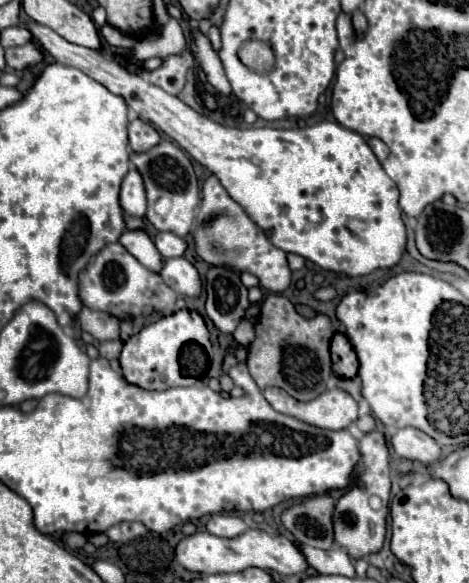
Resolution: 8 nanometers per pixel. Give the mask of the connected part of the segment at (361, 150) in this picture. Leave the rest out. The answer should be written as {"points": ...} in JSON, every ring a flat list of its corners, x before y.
{"points":[[33,20,25,22,25,26,33,32,35,42,51,54,57,62,79,68,87,76,101,82,113,94,121,96,129,108,135,110,141,118,149,120,169,138,173,138,183,150,187,150,199,164,211,170,229,196,239,202,245,212,255,220,255,224,269,234,269,240,285,250,295,252,317,266,333,272,343,272,347,276,363,276,377,268,395,266,405,250,405,226,399,212,399,190,395,182,385,174,373,150,365,142,365,138,357,132,343,128,337,122,319,122,309,128,297,130,275,130,275,128,231,128,223,126,193,108,181,102,177,96,167,94,159,86,151,84,147,78,129,72,123,64,105,58,97,50,71,44,61,38,51,28,37,24]]}

